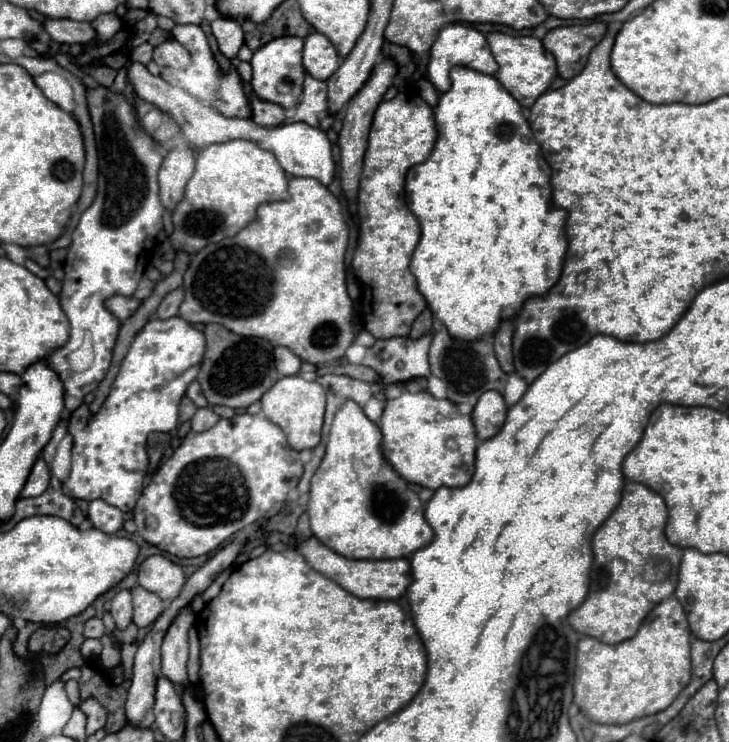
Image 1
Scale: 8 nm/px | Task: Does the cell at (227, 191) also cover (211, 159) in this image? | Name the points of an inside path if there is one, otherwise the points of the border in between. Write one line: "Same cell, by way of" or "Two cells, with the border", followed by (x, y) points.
Same cell, by way of (227, 172)

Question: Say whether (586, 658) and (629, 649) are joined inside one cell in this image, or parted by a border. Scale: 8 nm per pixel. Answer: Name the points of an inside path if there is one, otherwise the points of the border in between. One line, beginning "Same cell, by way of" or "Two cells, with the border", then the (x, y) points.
Same cell, by way of (611, 657)

